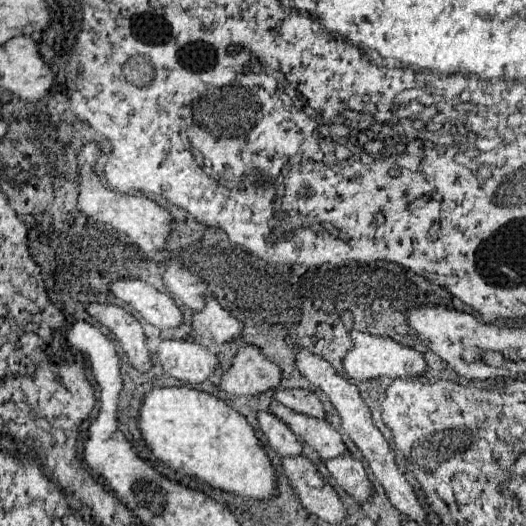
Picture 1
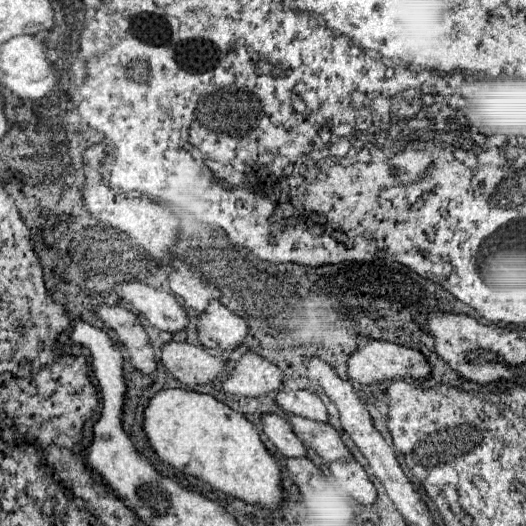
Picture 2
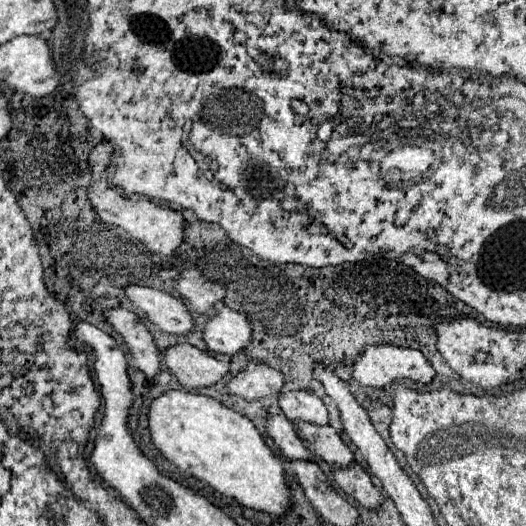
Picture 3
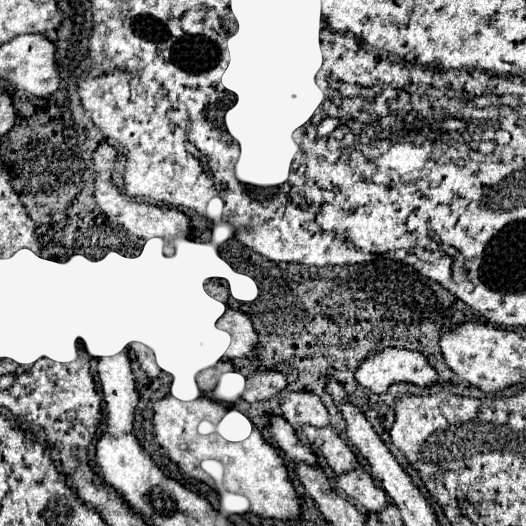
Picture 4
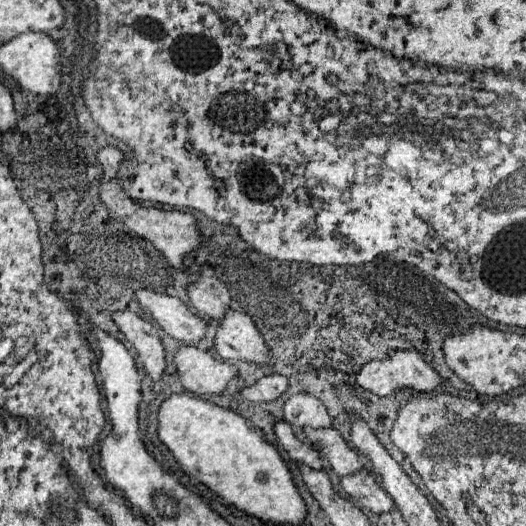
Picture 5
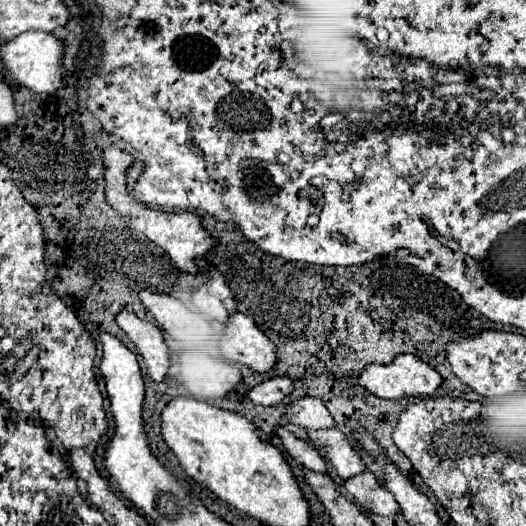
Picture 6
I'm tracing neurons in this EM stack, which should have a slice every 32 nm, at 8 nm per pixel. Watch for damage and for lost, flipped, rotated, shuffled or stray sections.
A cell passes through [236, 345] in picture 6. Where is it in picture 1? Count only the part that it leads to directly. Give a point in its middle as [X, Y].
[212, 326]

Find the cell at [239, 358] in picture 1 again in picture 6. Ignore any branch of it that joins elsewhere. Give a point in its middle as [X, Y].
[270, 392]

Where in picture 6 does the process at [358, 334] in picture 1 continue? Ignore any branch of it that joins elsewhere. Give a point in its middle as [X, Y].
[407, 375]

